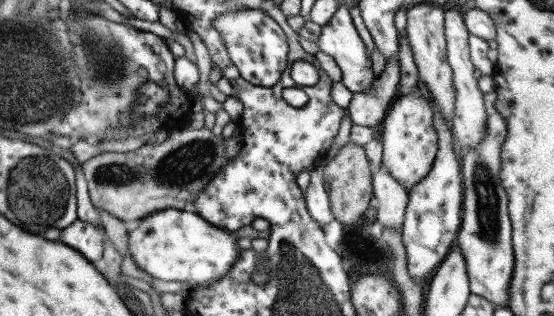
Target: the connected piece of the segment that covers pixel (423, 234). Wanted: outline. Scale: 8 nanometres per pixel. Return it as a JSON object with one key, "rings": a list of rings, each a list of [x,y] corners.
{"rings":[[[417,83],[417,90],[431,107],[432,127],[437,135],[437,152],[430,170],[422,180],[418,180],[408,191],[408,200],[403,215],[401,243],[405,248],[408,276],[414,282],[426,284],[432,272],[454,245],[454,240],[461,222],[462,181],[458,155],[453,150],[453,136],[443,120],[431,93],[422,83]]]}

